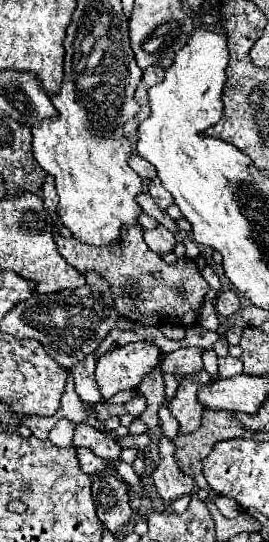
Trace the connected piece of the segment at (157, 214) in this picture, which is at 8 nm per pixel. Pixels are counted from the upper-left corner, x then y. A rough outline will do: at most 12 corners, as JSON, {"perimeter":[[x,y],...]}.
{"perimeter":[[148,192],[138,194],[142,210],[178,234],[176,222],[154,202]]}

